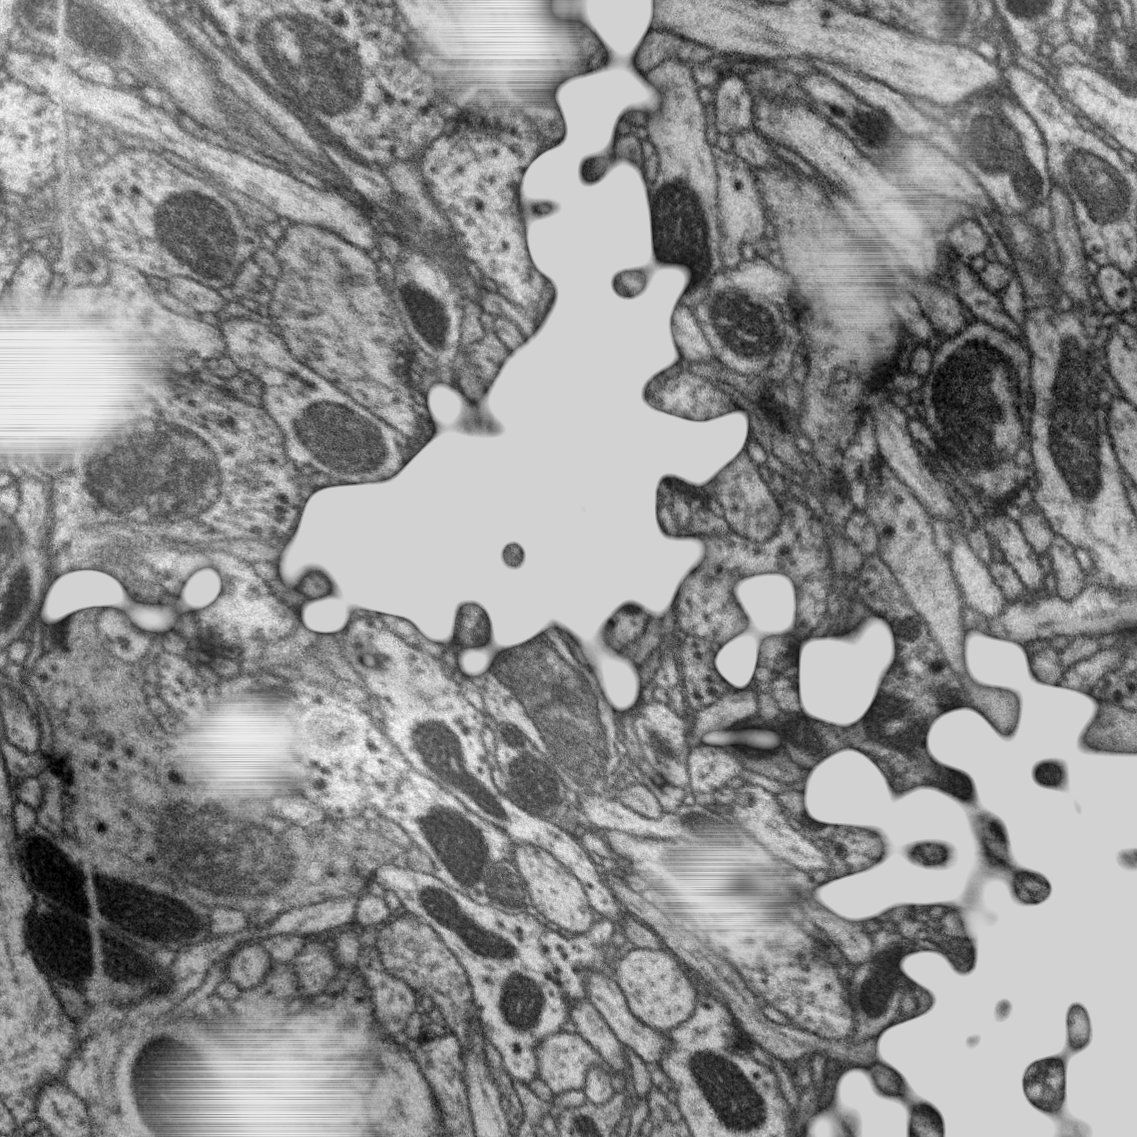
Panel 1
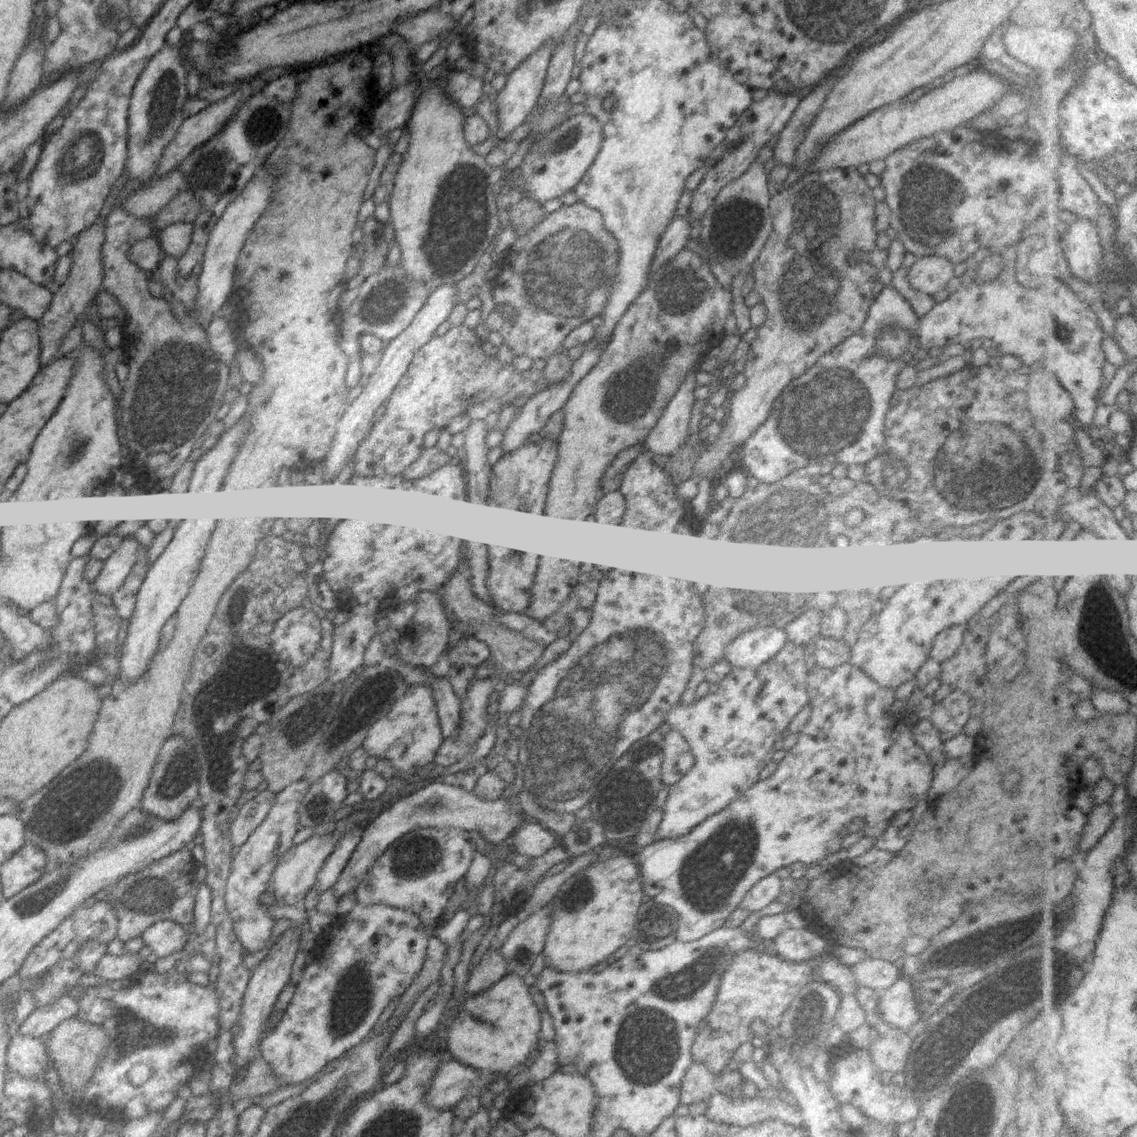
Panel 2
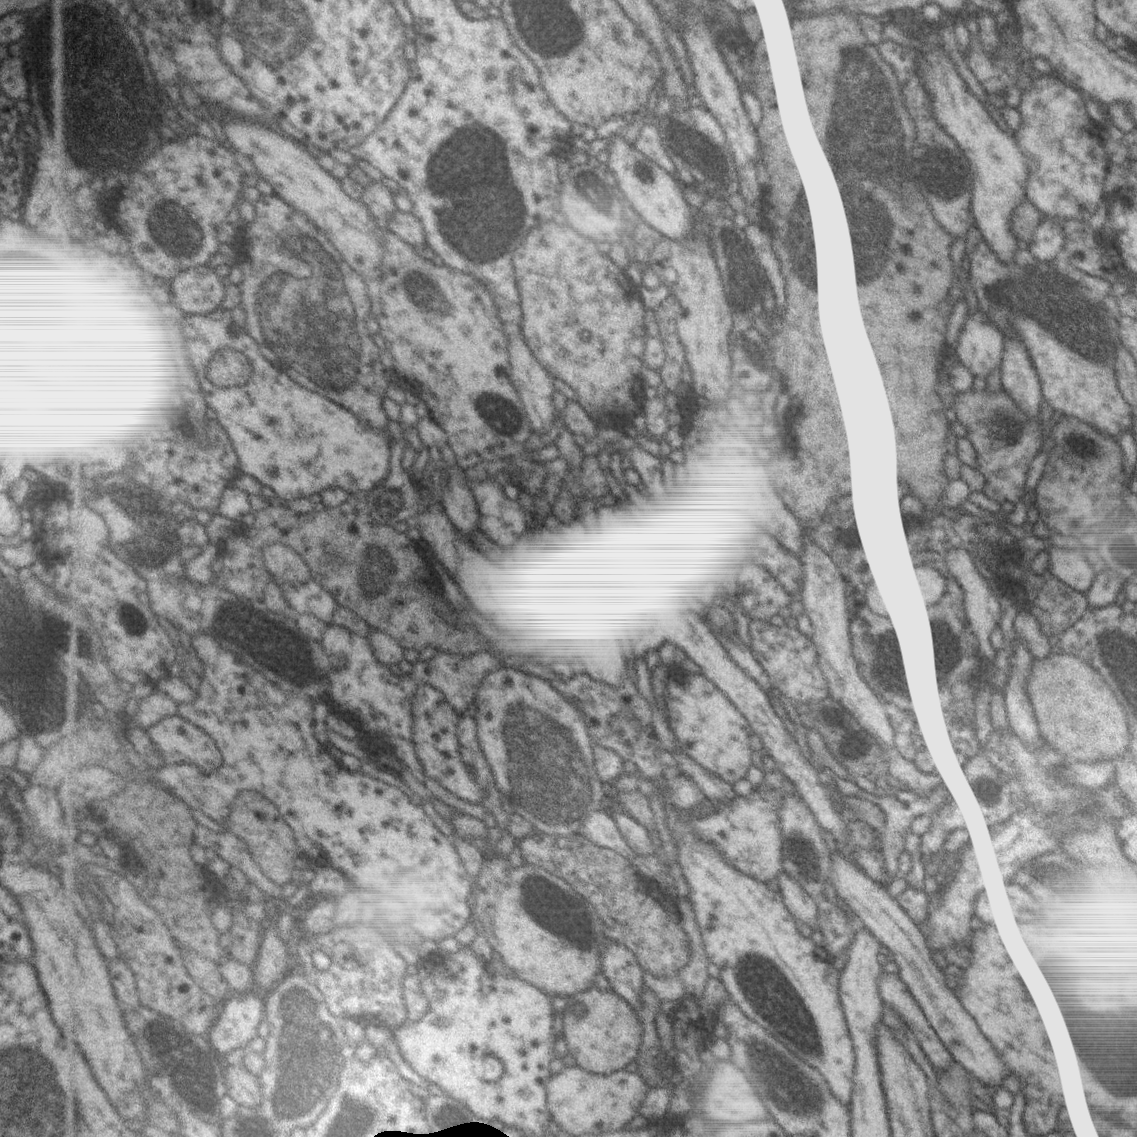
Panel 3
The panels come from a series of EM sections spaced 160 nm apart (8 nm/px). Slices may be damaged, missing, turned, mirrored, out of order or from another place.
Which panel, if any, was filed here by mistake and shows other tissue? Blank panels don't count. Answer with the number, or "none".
none

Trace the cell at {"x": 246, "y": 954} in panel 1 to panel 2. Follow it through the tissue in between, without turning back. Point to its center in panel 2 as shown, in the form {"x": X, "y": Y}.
{"x": 898, "y": 1008}

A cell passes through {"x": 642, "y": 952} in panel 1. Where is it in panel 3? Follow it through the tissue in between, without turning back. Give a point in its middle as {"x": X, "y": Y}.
{"x": 603, "y": 1033}

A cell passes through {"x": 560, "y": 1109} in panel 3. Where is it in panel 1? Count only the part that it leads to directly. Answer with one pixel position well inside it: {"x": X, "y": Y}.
{"x": 561, "y": 1062}

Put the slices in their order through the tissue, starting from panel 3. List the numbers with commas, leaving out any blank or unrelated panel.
3, 2, 1

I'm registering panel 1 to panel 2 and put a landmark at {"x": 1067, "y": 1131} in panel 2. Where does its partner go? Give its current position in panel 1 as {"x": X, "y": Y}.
{"x": 82, "y": 1122}

